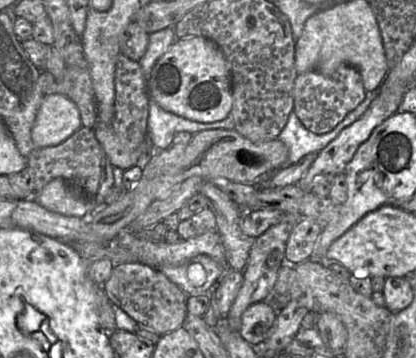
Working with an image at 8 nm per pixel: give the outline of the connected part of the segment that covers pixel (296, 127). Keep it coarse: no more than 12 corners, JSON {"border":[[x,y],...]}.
{"border":[[378,95],[365,99],[333,130],[314,134],[292,111],[278,139],[289,151],[287,165],[317,154],[365,113]]}

